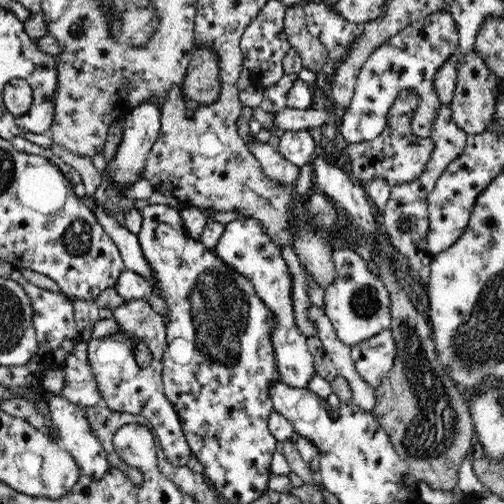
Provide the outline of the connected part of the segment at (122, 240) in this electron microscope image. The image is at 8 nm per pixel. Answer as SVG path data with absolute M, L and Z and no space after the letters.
M85 194L82 199L91 208L100 226L107 232L112 242L119 248L125 269L145 278L150 283L151 294L162 297L160 281L156 277L156 271L151 262L148 261L140 247L138 235L128 230L120 217L112 215L102 203L98 203L98 199L94 195Z

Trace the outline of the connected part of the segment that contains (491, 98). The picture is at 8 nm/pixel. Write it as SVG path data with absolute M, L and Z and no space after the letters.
M476 52L465 55L458 67L458 82L453 99L448 104L454 123L468 135L488 131L494 122L494 109L497 92L502 78L496 78Z

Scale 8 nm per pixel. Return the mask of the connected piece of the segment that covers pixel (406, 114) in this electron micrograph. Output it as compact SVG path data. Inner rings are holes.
M402 89L387 110L388 122L383 134L360 144L348 145L350 172L360 185L365 186L378 178L383 180L388 188L394 188L398 184L414 182L418 176L422 176L424 168L430 162L434 142L430 136L420 137L413 132L413 114L418 106L418 96L418 91Z

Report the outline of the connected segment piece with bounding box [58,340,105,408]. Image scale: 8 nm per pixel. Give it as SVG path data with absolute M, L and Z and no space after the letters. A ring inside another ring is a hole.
M81 340L76 344L62 369L66 388L58 395L64 395L69 401L85 408L105 404L96 375L88 361L88 341Z

